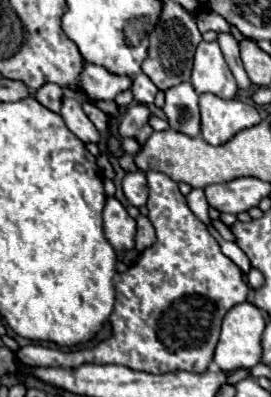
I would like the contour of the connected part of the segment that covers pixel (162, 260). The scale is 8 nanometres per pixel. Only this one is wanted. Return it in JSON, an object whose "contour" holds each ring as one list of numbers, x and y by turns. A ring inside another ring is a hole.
{"contour":[[148,171,148,219,152,221,156,229,158,241,140,253,138,261,126,271,116,275,114,287,116,287,116,305,110,315,112,323,112,337,98,343,92,349,82,351,58,351,44,345,26,345,18,349,20,361,34,367,80,367,84,363,114,363,124,365,134,371,146,371,146,373,170,373,170,371,192,371,192,373,204,373,214,357,214,347,218,343,220,335,220,323,228,309,232,309,238,303,246,301,248,295,248,283,238,269,234,261,230,261,222,251,216,239,208,233,206,225,196,219,196,215,188,209,186,197,178,191,178,183,174,183,168,175,158,171]]}

